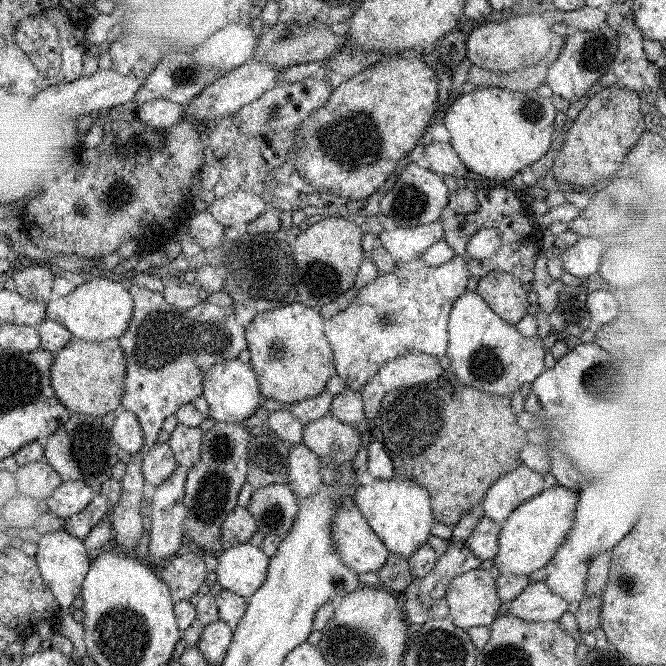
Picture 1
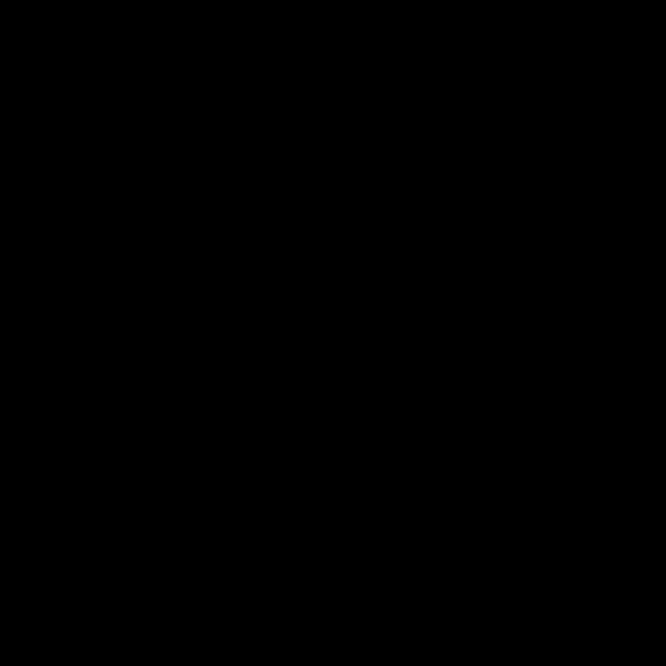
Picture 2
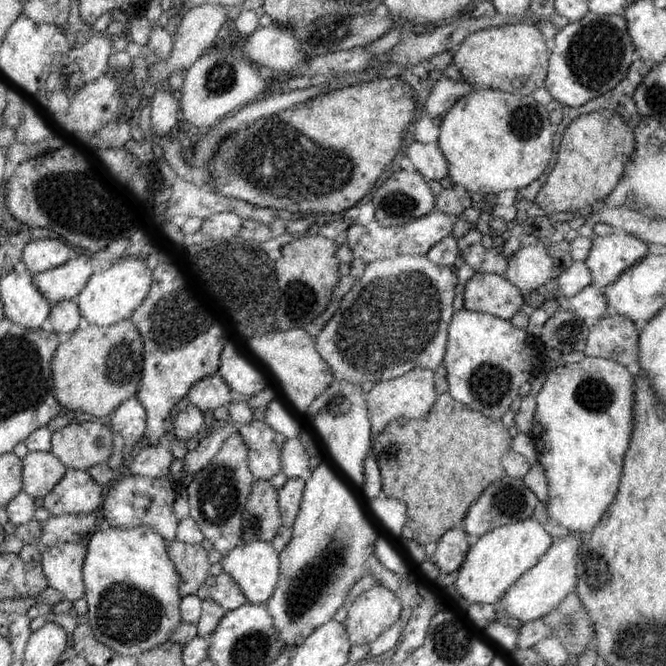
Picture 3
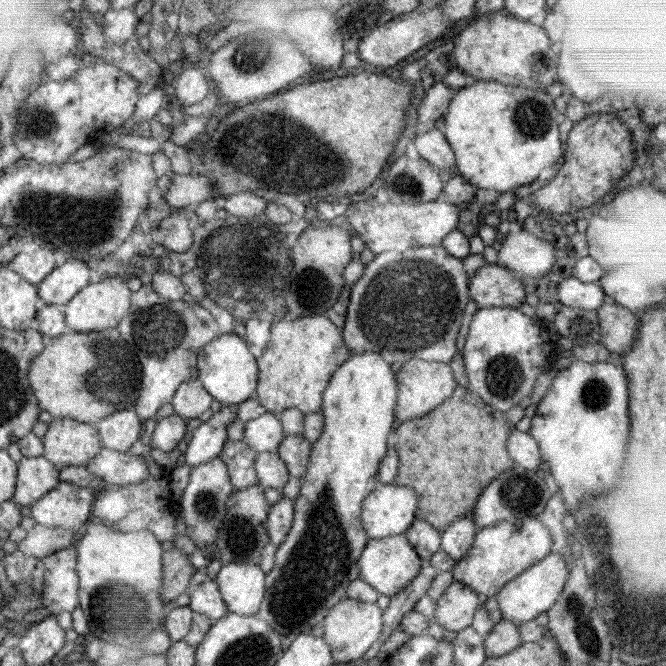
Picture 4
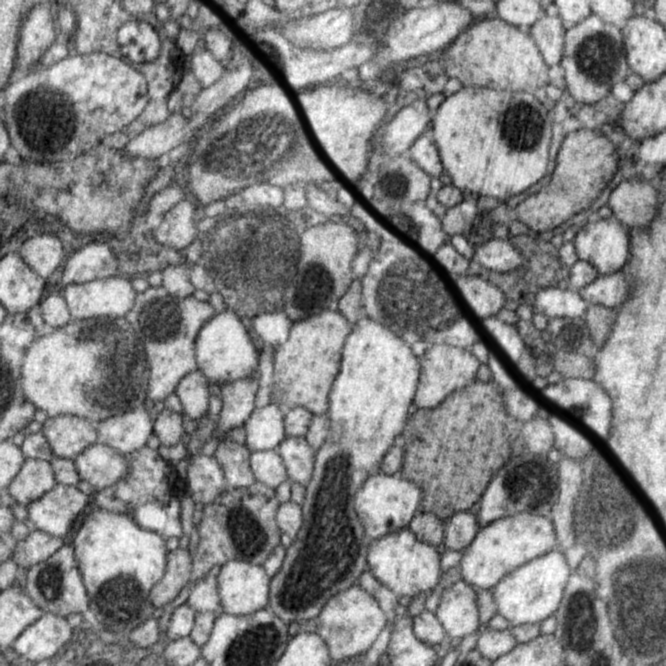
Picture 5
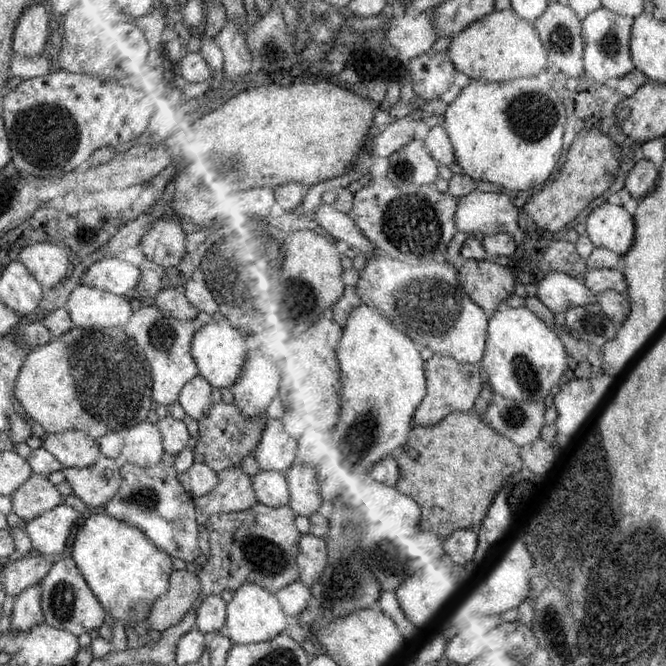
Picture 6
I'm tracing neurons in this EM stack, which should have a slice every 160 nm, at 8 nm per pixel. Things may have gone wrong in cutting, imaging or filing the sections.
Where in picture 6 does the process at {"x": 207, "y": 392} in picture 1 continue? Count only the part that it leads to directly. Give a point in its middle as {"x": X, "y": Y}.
{"x": 221, "y": 352}

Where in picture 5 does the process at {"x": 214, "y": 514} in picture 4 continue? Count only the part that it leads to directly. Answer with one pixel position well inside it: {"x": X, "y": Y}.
{"x": 206, "y": 481}

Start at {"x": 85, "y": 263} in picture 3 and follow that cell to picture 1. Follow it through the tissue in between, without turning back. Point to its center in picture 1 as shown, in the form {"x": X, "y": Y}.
{"x": 10, "y": 307}

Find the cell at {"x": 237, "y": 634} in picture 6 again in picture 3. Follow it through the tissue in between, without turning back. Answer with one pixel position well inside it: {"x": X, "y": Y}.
{"x": 255, "y": 565}

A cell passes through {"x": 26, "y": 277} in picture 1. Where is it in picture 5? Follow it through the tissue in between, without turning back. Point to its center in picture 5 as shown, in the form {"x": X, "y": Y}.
{"x": 44, "y": 252}

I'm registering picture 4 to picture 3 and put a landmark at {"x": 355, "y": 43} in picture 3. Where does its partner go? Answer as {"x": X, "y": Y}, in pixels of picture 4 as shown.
{"x": 365, "y": 34}

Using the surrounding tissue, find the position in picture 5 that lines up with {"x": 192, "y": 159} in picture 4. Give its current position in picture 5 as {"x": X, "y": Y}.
{"x": 202, "y": 150}

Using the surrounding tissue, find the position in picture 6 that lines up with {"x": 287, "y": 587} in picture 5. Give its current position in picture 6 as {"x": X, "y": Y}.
{"x": 304, "y": 613}

